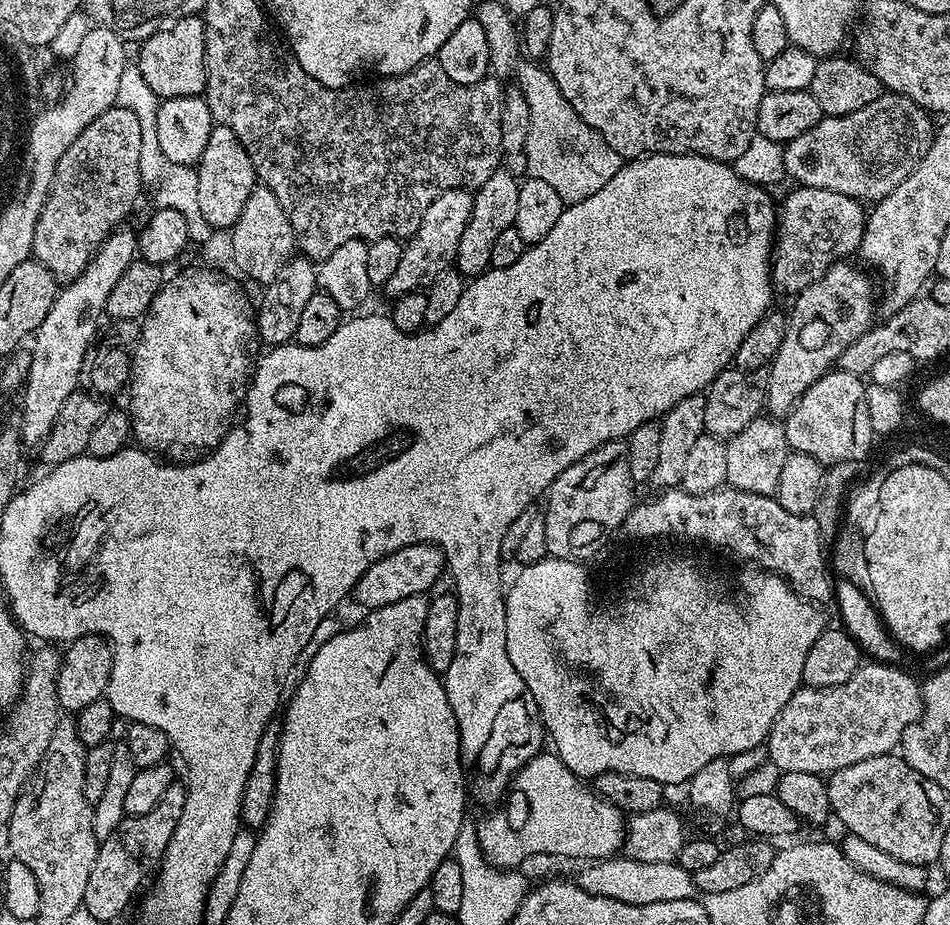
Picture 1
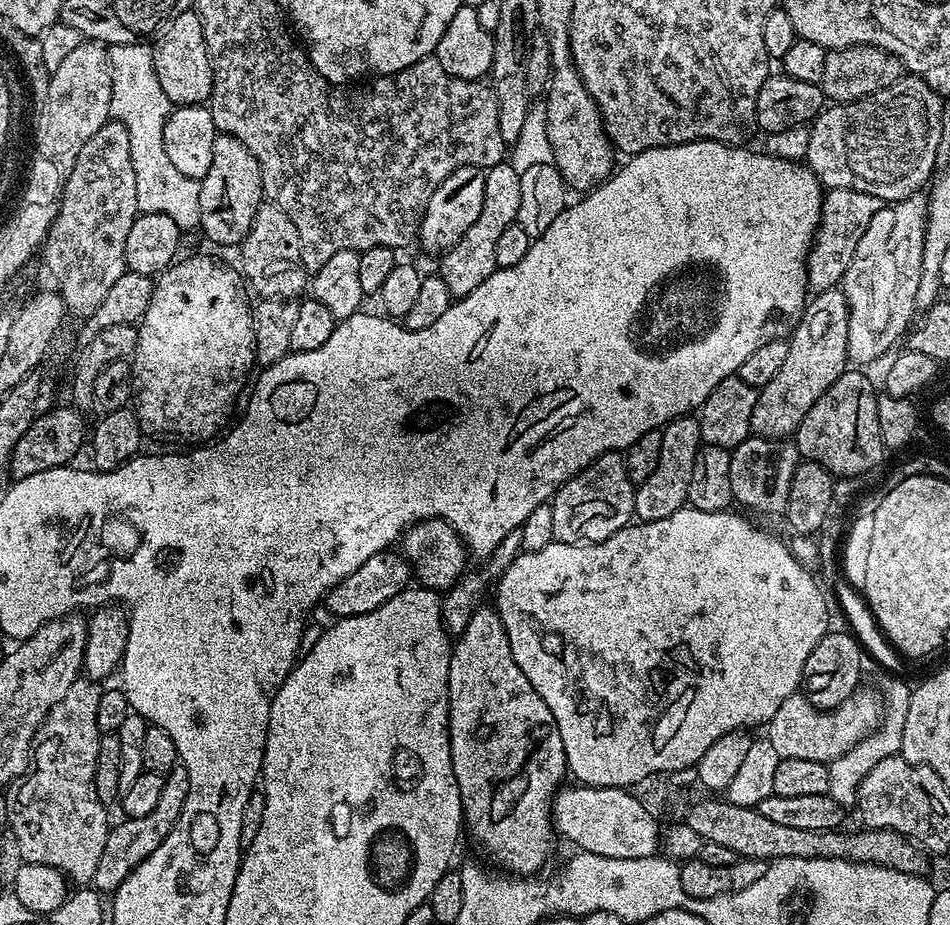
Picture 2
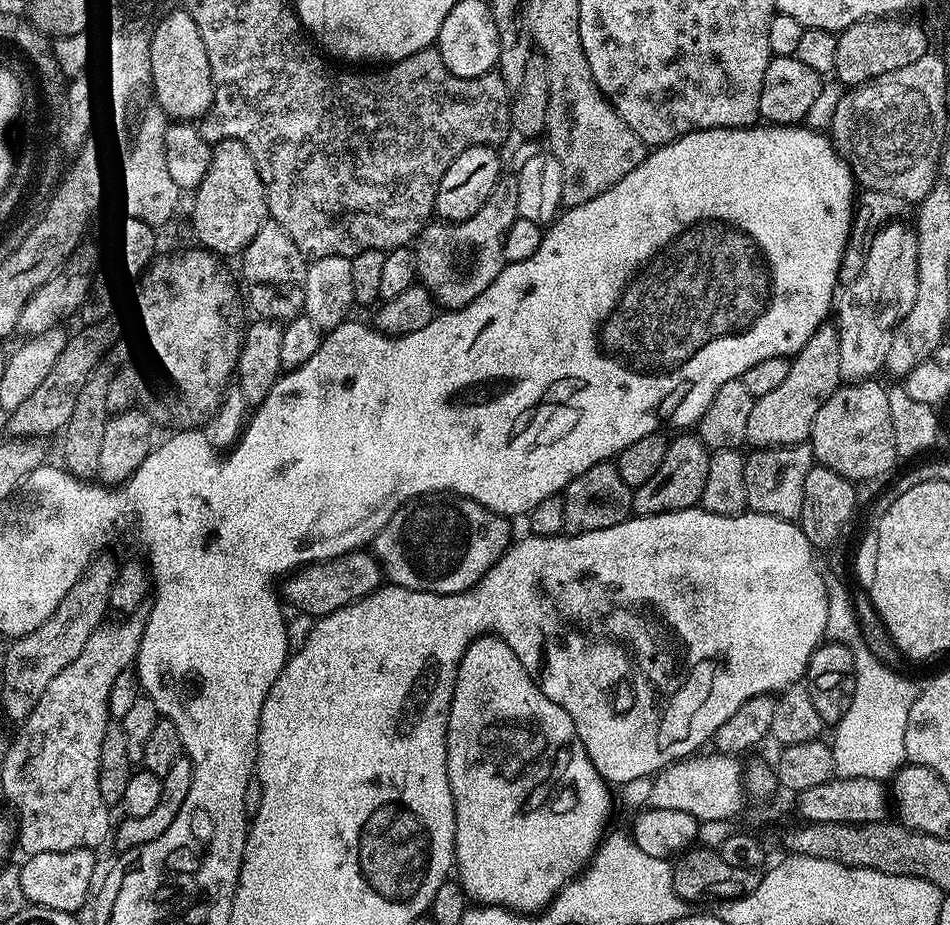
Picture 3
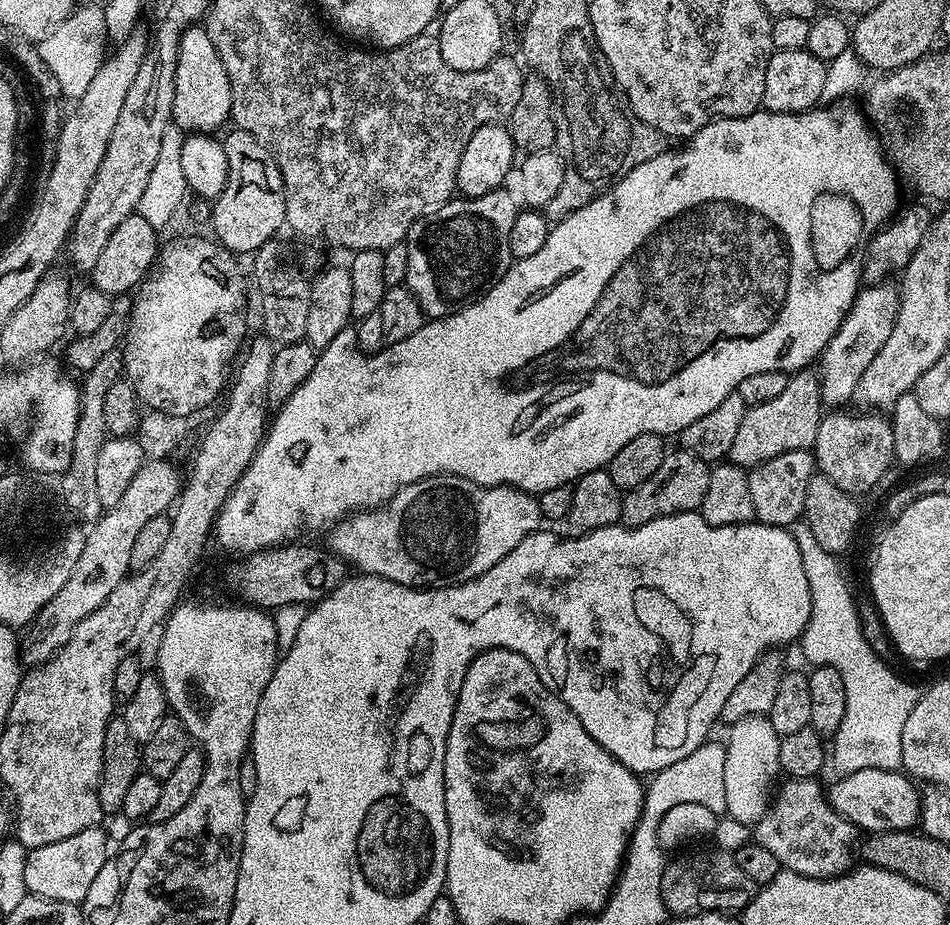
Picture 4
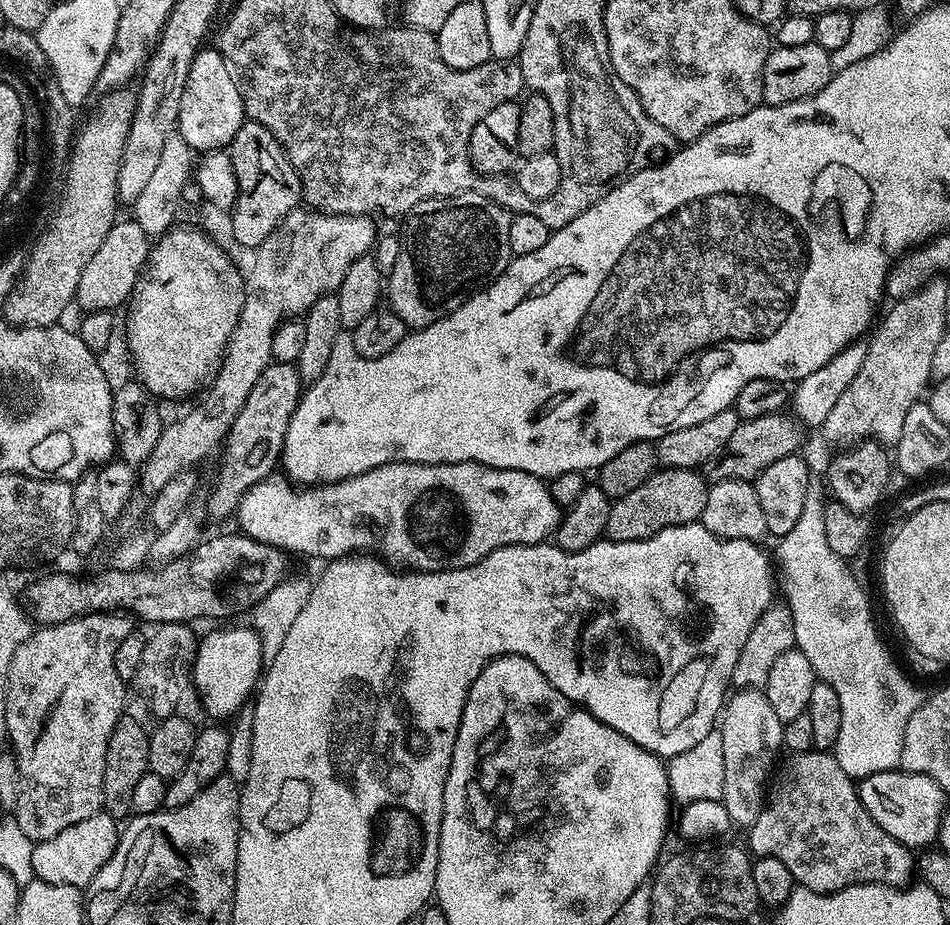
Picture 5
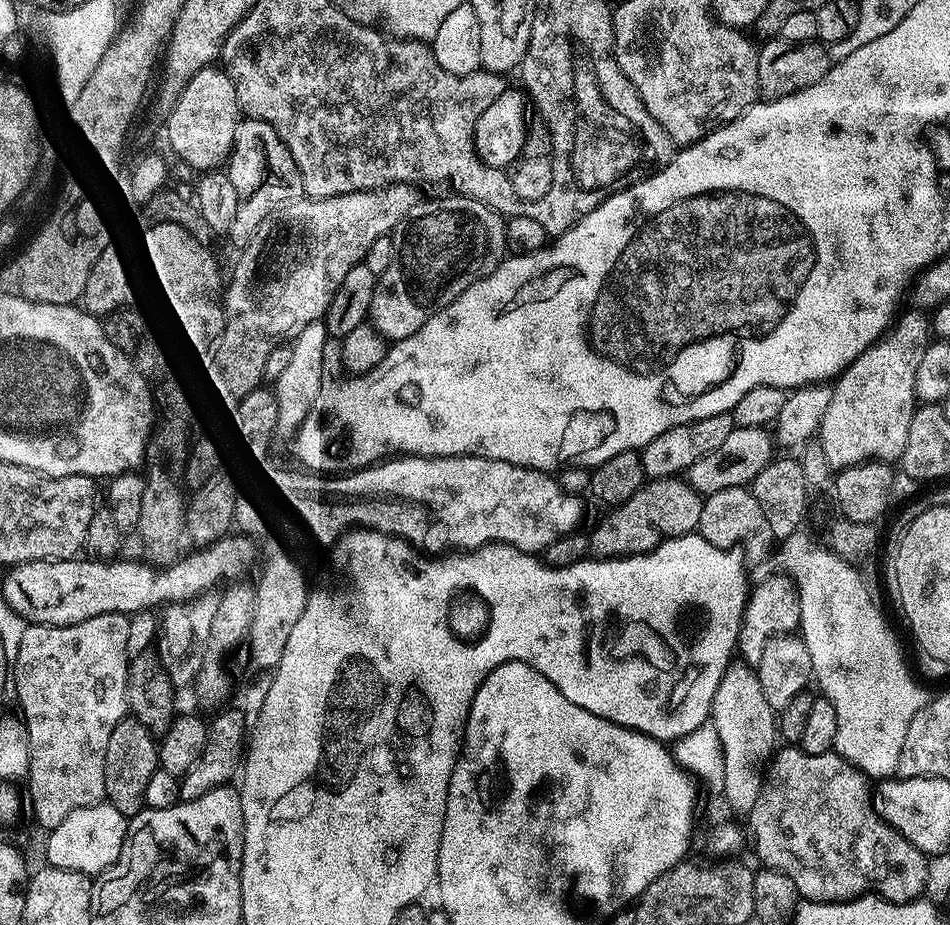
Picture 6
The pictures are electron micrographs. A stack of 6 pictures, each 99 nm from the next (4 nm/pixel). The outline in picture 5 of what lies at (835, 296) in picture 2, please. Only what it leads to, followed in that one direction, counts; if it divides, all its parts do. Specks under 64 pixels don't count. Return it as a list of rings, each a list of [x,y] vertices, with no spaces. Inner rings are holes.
[[[780,412],[766,414],[762,418],[753,420],[741,420],[738,430],[730,437],[730,442],[713,460],[704,465],[702,472],[709,481],[718,480],[747,480],[755,481],[756,477],[766,470],[766,466],[778,462],[778,458],[799,453],[800,443],[804,440],[805,429],[799,420],[791,415],[784,416]],[[804,431],[804,432],[803,432]]]

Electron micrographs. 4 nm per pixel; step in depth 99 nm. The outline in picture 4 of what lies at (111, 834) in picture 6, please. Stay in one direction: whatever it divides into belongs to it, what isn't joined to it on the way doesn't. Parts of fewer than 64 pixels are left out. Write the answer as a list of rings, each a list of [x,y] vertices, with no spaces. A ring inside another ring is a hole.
[[[100,826],[87,828],[70,838],[62,838],[62,842],[50,842],[50,846],[31,849],[26,858],[26,886],[29,893],[58,902],[83,905],[94,878],[98,878],[98,870],[102,870],[110,858],[108,836],[102,829]]]

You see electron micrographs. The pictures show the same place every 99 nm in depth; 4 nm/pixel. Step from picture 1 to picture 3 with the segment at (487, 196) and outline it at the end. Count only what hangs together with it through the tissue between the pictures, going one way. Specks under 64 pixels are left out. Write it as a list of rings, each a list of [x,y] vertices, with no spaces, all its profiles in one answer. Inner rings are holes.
[[[501,175],[488,201],[469,220],[432,222],[420,233],[414,244],[416,274],[441,309],[461,308],[474,302],[474,298],[498,278],[506,263],[506,230],[510,230],[518,218],[518,186],[515,175]]]

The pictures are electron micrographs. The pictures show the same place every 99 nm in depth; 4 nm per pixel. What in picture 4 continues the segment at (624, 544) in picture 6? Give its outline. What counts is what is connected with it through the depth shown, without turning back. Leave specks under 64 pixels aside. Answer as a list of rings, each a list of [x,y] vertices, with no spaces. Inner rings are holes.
[[[669,451],[665,455],[662,466],[658,466],[654,478],[646,478],[642,486],[638,486],[633,492],[624,493],[620,518],[627,527],[637,528],[646,522],[654,522],[654,518],[697,511],[706,498],[706,486],[710,486],[712,473],[709,461],[698,458],[692,452],[675,451]]]

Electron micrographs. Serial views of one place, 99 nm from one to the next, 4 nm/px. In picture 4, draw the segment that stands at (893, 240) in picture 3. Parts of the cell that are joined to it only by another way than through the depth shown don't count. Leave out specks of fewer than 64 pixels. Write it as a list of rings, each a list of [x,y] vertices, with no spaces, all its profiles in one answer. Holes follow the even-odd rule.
[[[891,283],[874,284],[861,287],[857,292],[842,326],[830,338],[818,357],[820,364],[818,375],[820,377],[820,399],[828,406],[844,406],[852,400],[854,390],[866,374],[866,366],[874,362],[878,350],[882,350],[886,338],[890,338],[890,330],[894,330],[894,322],[898,318],[900,309],[900,294]]]

